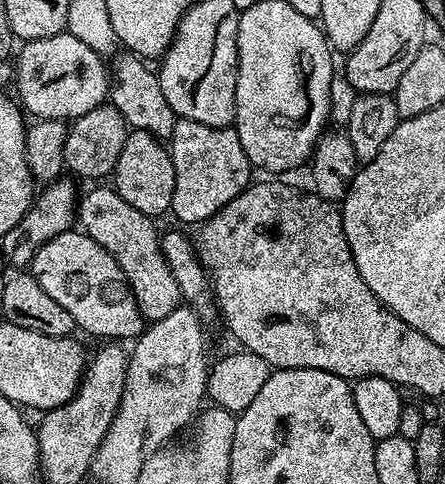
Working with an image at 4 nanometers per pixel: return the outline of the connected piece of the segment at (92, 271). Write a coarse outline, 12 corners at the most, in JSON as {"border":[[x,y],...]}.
{"border":[[81,229],[28,270],[79,331],[133,340],[144,319],[124,272]]}

